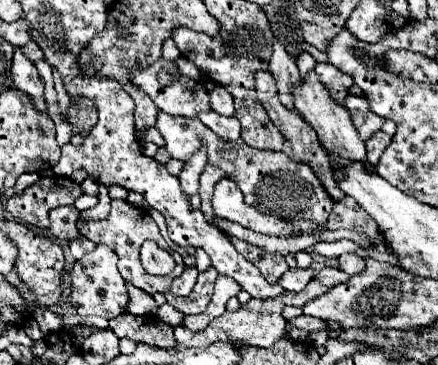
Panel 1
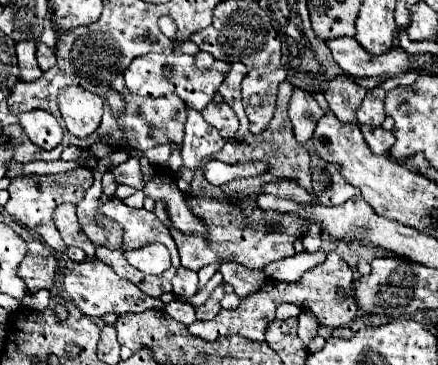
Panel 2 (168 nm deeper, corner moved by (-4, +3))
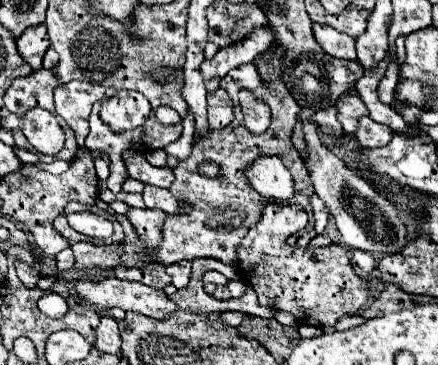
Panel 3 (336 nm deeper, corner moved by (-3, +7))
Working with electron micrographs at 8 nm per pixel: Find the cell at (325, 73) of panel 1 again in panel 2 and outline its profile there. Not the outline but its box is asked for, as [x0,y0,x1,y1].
[325,76,365,124]

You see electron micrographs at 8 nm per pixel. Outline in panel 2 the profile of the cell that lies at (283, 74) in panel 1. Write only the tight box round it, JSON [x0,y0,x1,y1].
[289,88,325,148]

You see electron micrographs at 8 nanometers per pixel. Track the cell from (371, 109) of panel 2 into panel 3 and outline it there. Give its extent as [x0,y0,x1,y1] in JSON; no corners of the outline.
[378,60,398,104]

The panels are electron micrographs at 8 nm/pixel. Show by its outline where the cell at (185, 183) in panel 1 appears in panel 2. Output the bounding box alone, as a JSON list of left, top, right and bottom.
[181,108,225,168]

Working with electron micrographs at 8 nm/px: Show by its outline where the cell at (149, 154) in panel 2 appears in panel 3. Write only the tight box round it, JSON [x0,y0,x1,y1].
[164,114,194,160]

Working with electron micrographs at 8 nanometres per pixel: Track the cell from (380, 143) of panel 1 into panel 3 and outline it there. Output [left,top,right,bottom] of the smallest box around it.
[356,116,394,148]

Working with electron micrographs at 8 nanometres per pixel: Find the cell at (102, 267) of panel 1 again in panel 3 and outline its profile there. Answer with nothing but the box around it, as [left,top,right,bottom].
[74,276,176,320]

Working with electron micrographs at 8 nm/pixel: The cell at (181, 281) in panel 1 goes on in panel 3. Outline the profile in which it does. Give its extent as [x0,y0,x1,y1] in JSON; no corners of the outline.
[166,262,190,288]

